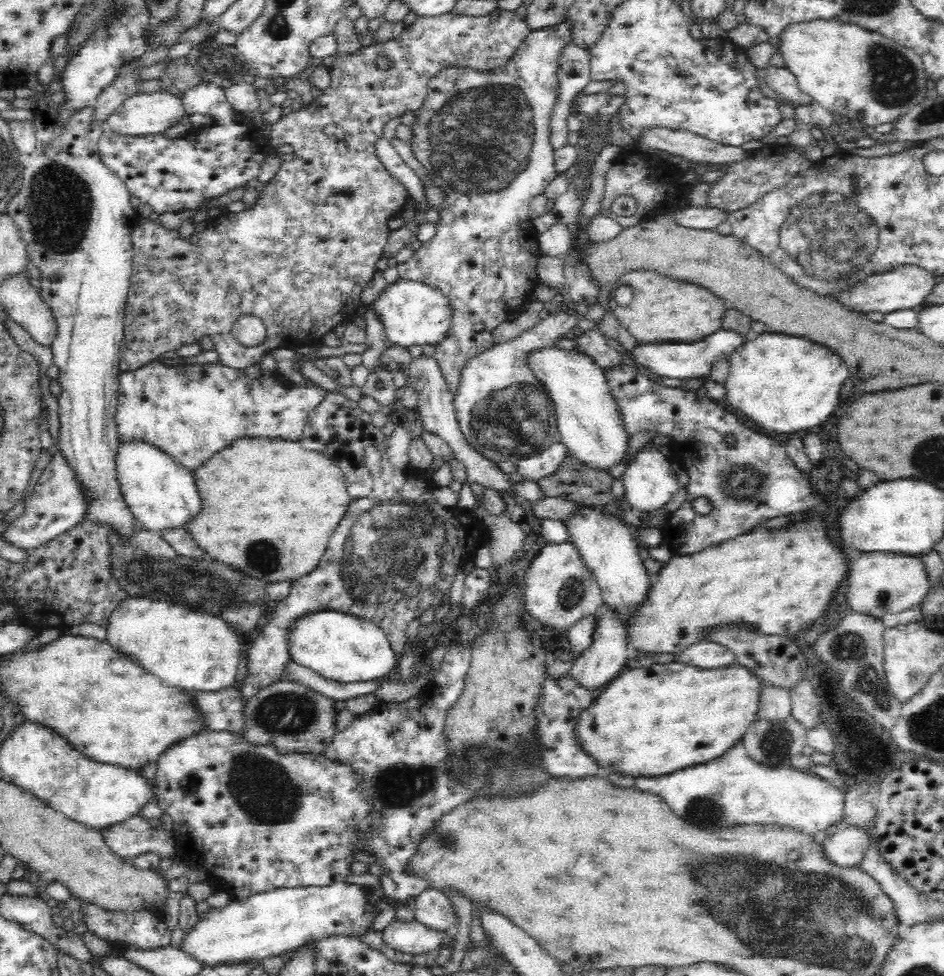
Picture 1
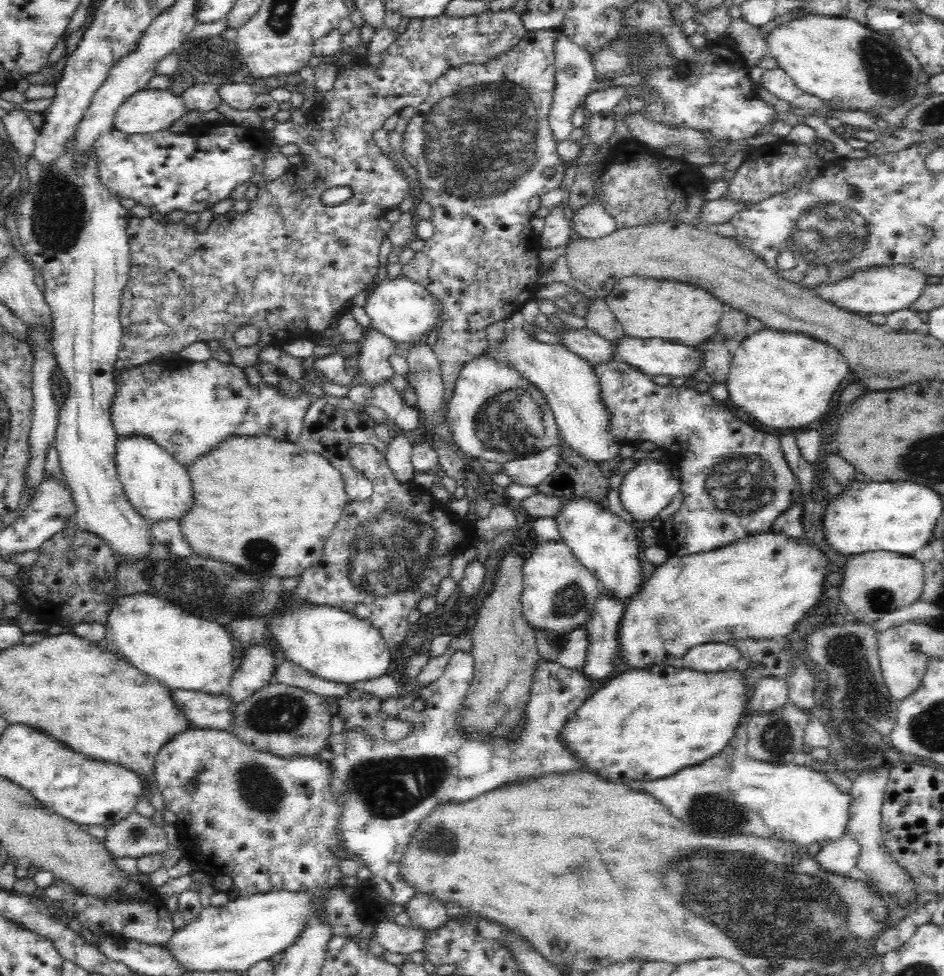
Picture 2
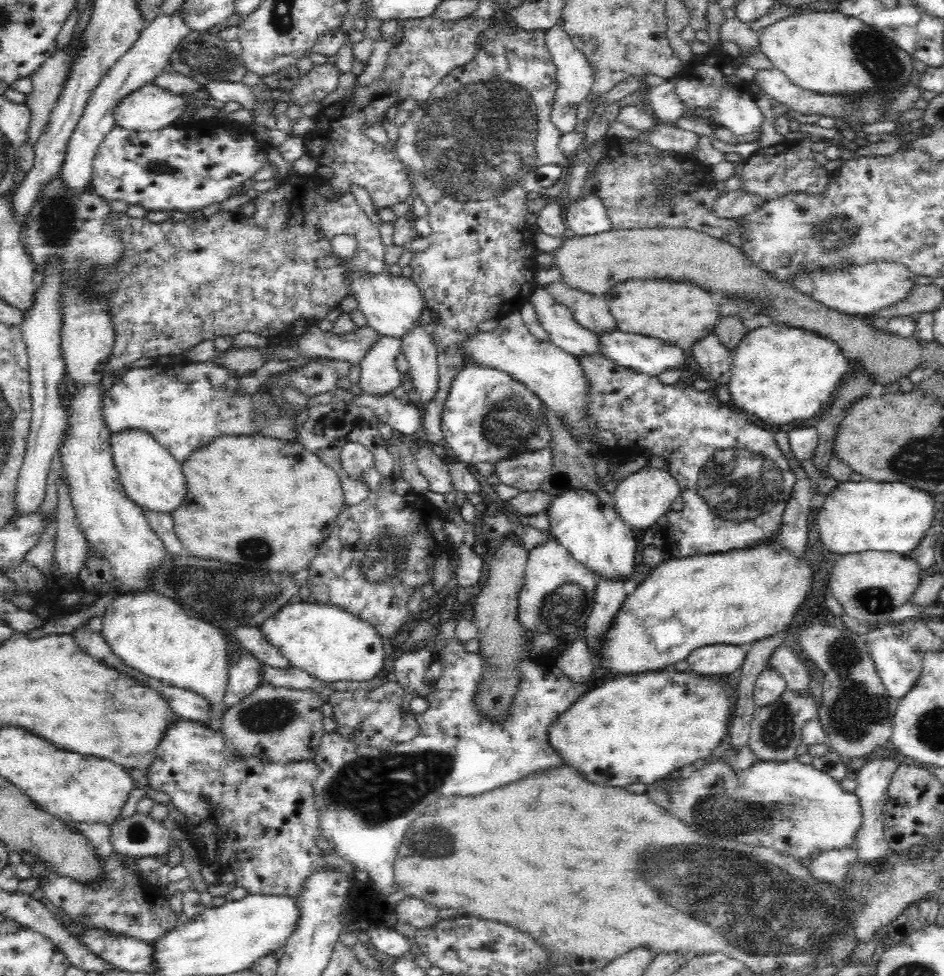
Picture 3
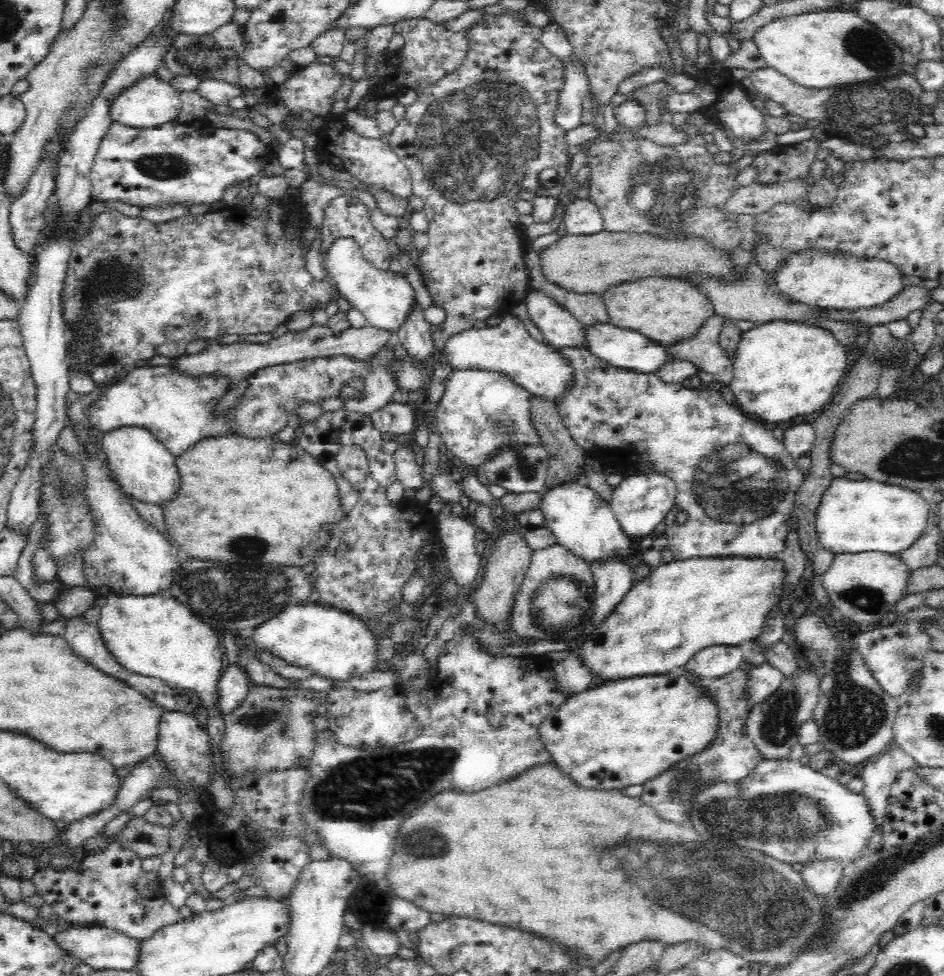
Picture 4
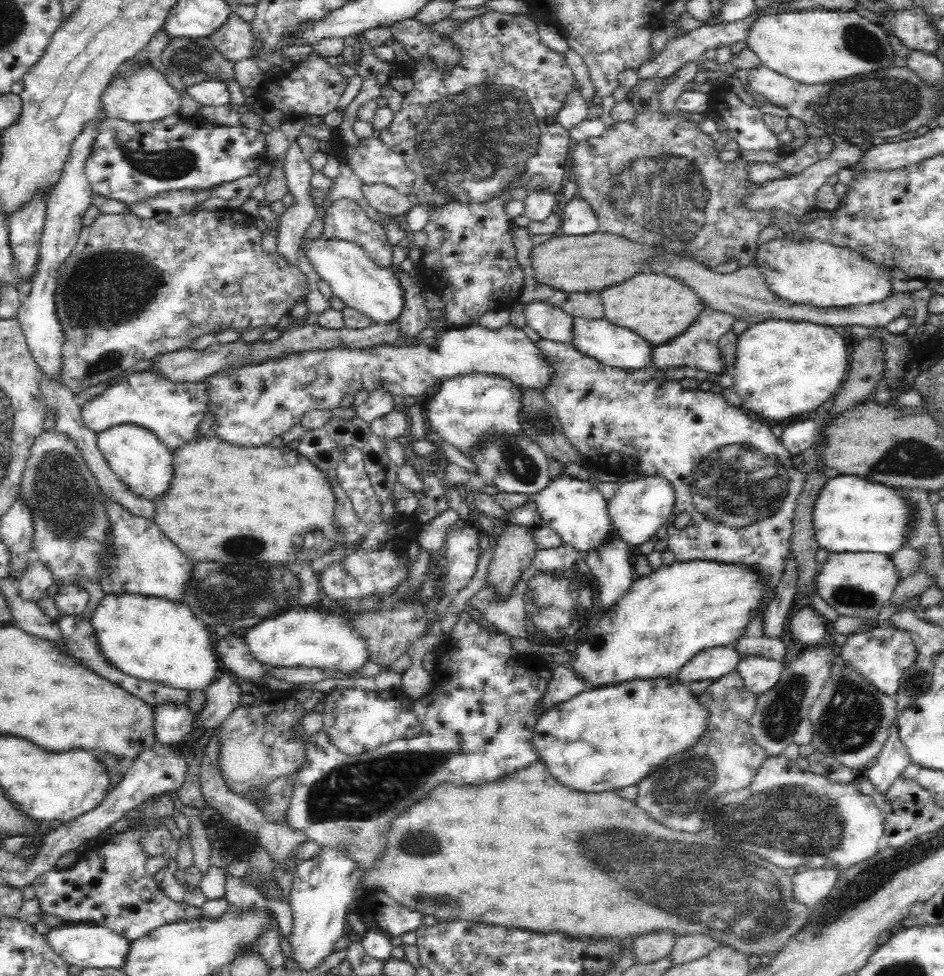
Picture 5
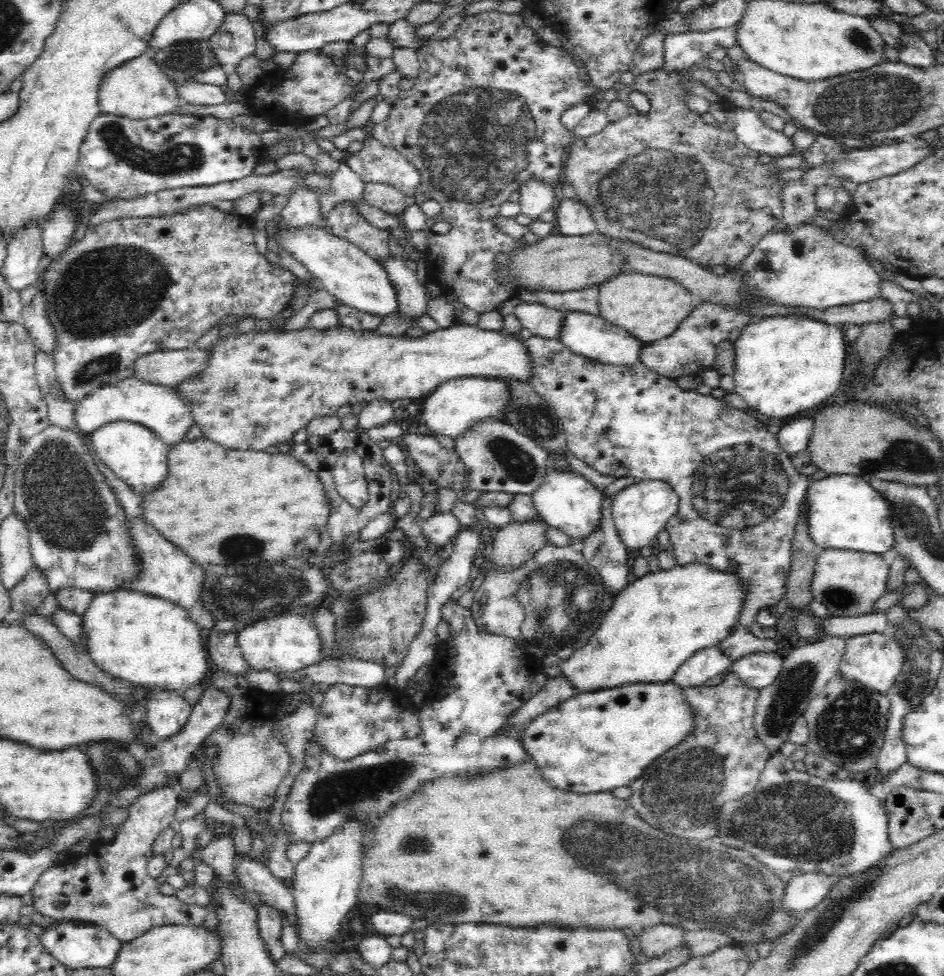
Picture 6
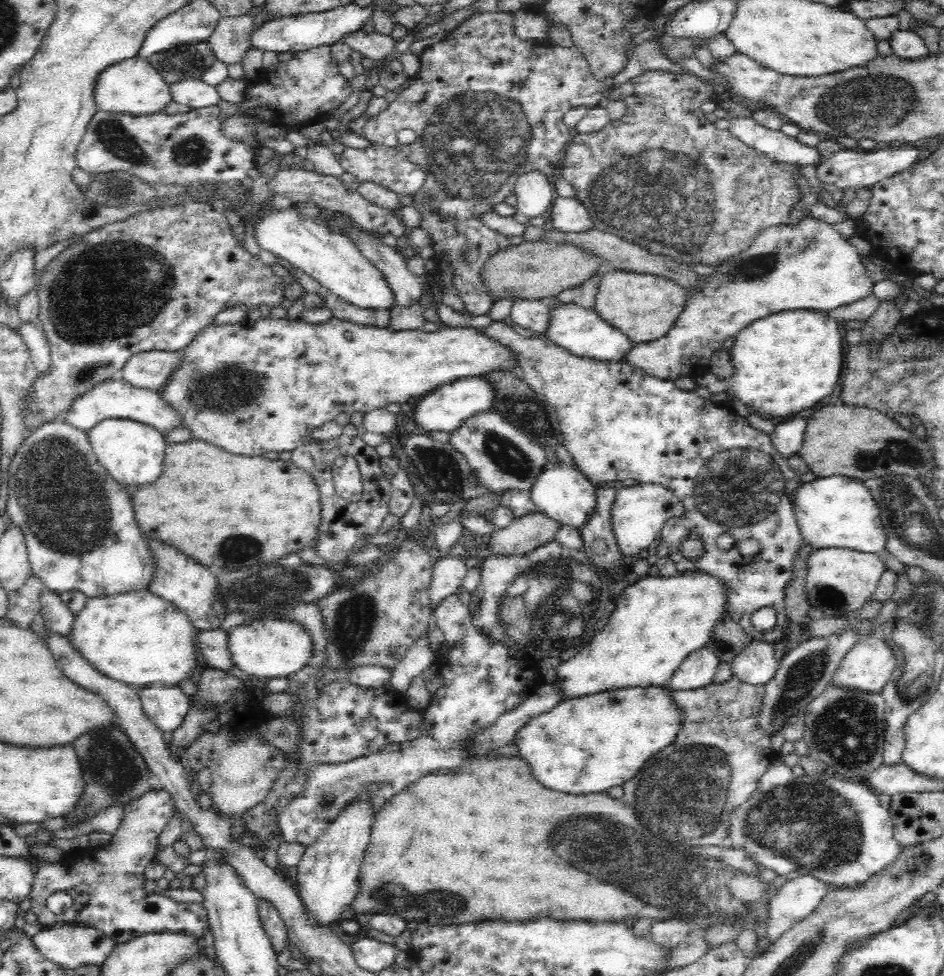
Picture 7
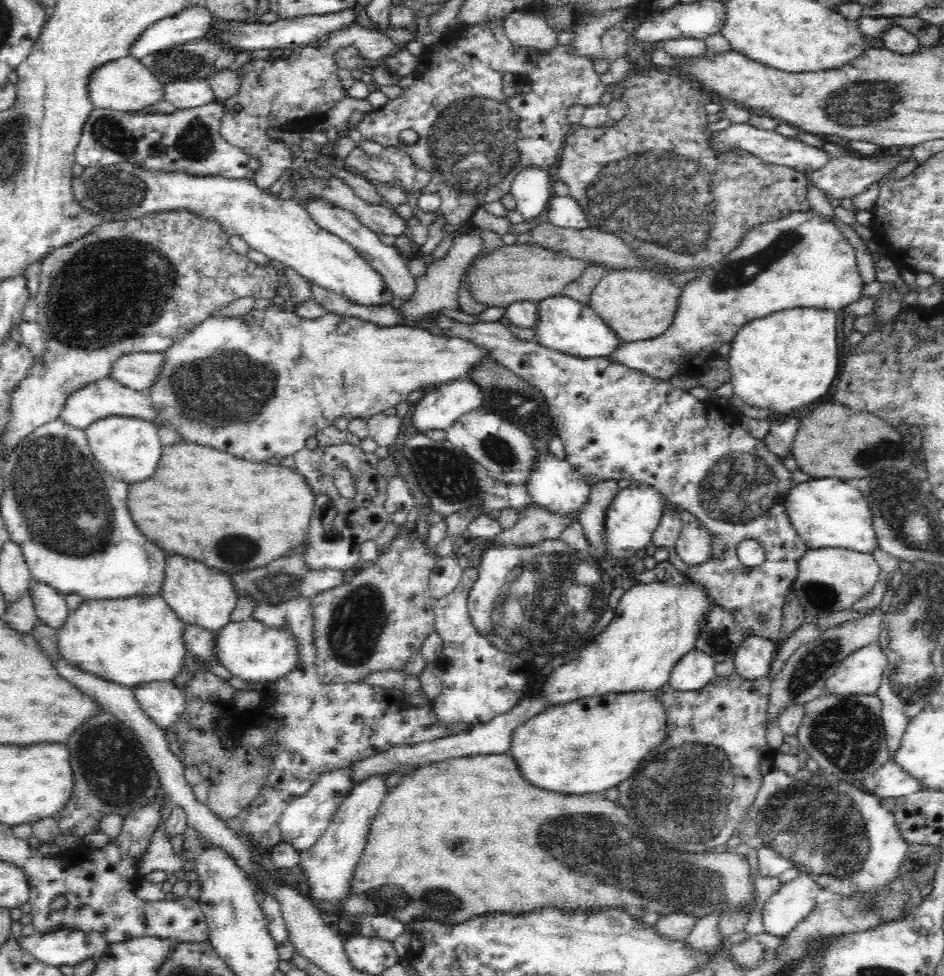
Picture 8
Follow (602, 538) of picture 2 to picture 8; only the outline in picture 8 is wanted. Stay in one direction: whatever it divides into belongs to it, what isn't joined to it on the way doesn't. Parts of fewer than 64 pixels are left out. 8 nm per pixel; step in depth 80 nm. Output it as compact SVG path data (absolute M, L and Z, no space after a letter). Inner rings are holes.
M551 452L538 456L538 464L526 482L528 492L536 505L556 516L569 516L571 520L577 520L582 508L586 506L591 485L566 459L559 459Z

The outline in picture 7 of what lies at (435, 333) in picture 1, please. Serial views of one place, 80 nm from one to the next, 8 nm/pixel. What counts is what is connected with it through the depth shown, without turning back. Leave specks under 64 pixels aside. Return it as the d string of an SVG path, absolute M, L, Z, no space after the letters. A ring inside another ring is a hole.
M292 208L285 210L272 210L265 212L264 216L255 213L246 217L245 221L255 218L254 235L261 249L267 250L274 256L288 261L300 271L316 279L326 290L334 296L341 298L349 305L364 310L390 310L395 305L394 293L390 285L384 279L384 275L377 270L363 255L361 250L352 240L342 233L336 233L331 228L324 226L322 222L302 219L298 217Z

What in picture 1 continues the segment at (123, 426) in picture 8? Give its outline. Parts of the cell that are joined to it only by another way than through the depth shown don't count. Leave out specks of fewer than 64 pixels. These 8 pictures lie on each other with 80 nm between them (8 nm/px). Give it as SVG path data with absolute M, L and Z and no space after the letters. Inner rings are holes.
M128 442L119 445L115 459L119 491L139 526L152 532L186 529L198 517L202 497L192 472L165 452L145 442Z

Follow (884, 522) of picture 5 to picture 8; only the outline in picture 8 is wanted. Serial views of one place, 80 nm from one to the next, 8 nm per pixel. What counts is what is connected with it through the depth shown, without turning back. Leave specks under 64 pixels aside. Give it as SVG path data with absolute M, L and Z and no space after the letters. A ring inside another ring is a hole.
M828 477L794 484L786 498L786 510L792 525L810 549L841 548L872 553L878 548L872 507L854 482Z

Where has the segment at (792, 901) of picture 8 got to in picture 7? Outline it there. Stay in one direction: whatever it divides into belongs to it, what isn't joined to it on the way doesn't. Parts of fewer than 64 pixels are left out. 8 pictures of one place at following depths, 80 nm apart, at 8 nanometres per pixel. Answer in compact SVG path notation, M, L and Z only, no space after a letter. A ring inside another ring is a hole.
M809 872L786 881L771 900L765 927L767 942L776 942L795 922L808 916L831 888L828 881Z

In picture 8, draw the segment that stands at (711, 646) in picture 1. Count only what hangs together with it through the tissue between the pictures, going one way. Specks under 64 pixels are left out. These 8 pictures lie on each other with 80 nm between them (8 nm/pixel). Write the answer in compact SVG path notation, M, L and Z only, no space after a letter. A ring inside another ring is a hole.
M692 649L684 654L669 677L669 686L681 692L700 690L707 686L715 676L716 661L712 655Z

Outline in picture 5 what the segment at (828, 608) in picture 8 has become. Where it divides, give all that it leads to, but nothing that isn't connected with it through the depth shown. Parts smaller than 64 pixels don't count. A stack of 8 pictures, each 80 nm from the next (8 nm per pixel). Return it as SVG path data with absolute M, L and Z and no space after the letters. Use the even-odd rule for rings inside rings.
M830 553L824 564L819 565L815 595L836 610L838 616L854 616L871 622L888 606L900 584L900 571L887 554L880 553Z

